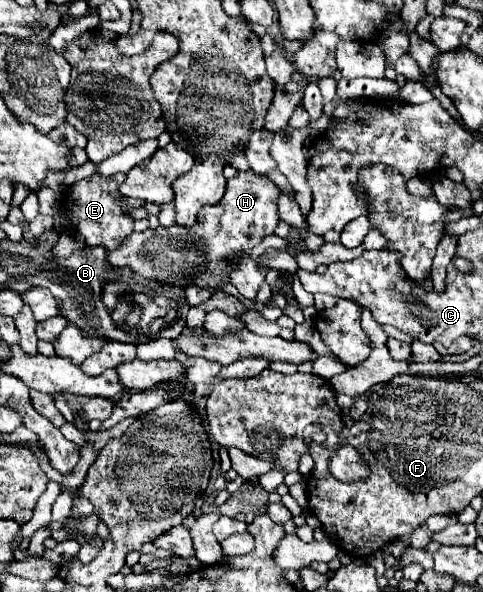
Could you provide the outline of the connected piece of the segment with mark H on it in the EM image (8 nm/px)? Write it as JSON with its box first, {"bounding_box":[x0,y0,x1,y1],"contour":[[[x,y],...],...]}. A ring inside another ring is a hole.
{"bounding_box":[107,171,281,289],"contour":[[[243,171],[227,181],[225,197],[215,207],[203,207],[197,213],[197,221],[191,227],[171,227],[159,225],[157,229],[147,229],[143,233],[133,233],[115,251],[107,253],[107,261],[115,269],[131,267],[135,275],[147,281],[157,281],[161,285],[183,287],[197,283],[207,289],[221,289],[229,283],[231,265],[237,263],[241,255],[249,255],[267,235],[273,235],[279,225],[277,199],[281,191],[277,185],[261,173]]]}

